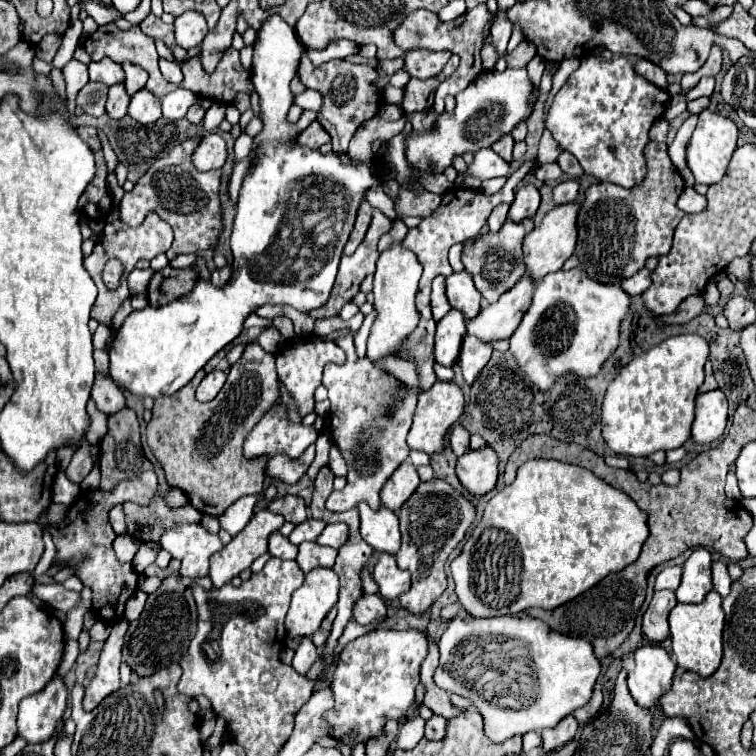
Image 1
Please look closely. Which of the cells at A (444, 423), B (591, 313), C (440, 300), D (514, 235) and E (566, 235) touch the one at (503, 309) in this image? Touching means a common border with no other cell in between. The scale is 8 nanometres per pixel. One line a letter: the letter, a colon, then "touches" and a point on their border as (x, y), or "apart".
A: apart
B: touches (525, 311)
C: apart
D: touches (506, 292)
E: touches (531, 277)

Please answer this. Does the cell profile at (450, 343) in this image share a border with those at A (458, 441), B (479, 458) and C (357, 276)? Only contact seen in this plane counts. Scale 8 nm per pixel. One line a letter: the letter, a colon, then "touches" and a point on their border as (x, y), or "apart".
A: apart
B: apart
C: apart

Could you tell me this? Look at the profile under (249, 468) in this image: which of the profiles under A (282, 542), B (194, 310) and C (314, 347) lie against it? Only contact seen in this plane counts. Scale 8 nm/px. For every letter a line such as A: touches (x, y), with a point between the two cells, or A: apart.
A: apart
B: touches (180, 388)
C: touches (276, 369)

